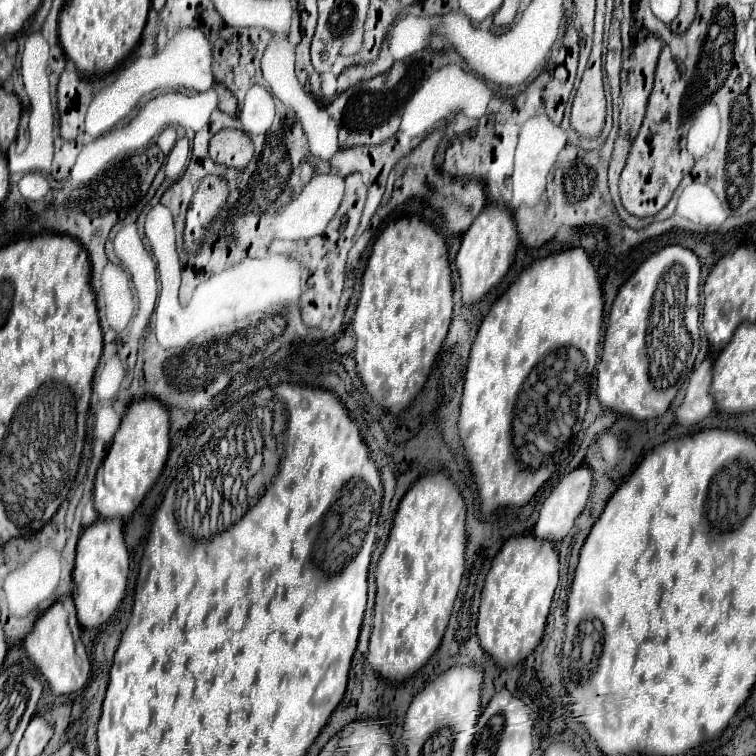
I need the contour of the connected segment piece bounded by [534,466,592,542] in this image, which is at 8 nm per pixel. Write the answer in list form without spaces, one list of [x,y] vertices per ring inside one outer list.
[[[586,466],[576,468],[564,476],[556,490],[544,500],[534,536],[540,540],[560,542],[574,526],[574,520],[586,506],[592,488],[592,472]]]

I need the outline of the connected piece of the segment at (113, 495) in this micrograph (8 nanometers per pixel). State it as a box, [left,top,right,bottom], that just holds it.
[94,398,168,518]

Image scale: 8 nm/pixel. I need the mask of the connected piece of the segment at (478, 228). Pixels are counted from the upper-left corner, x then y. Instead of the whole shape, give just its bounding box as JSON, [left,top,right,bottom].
[456,204,518,304]

